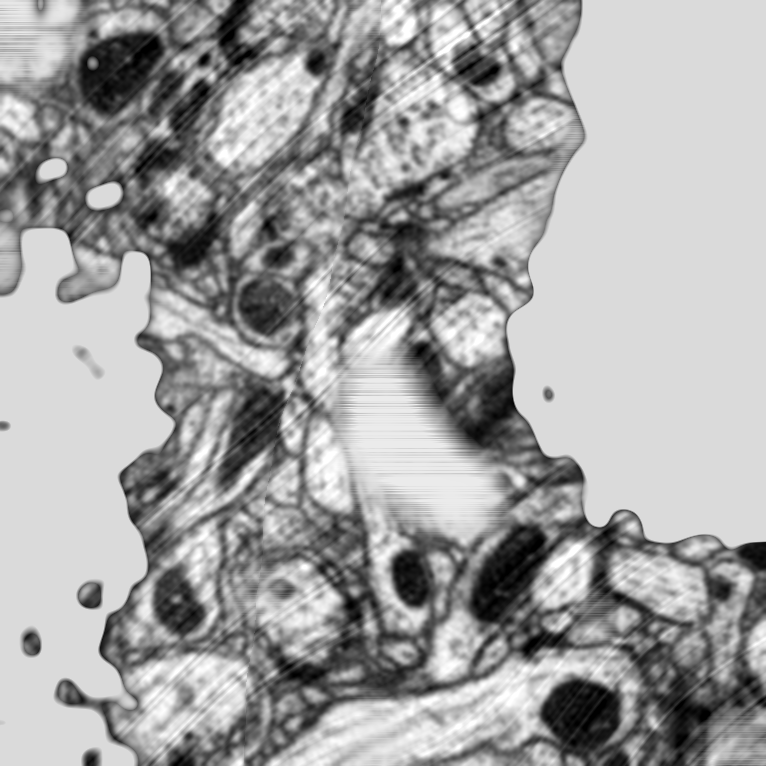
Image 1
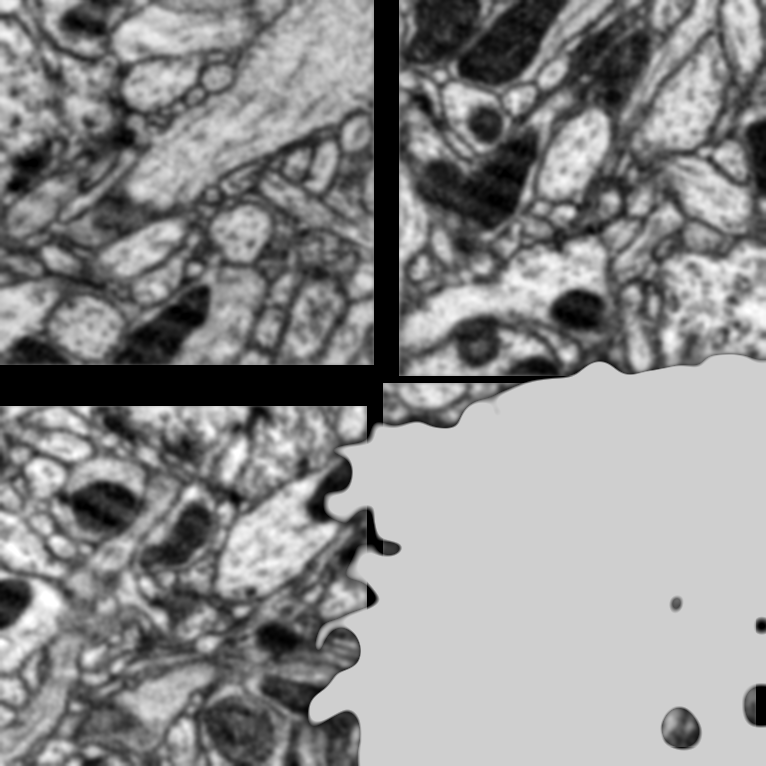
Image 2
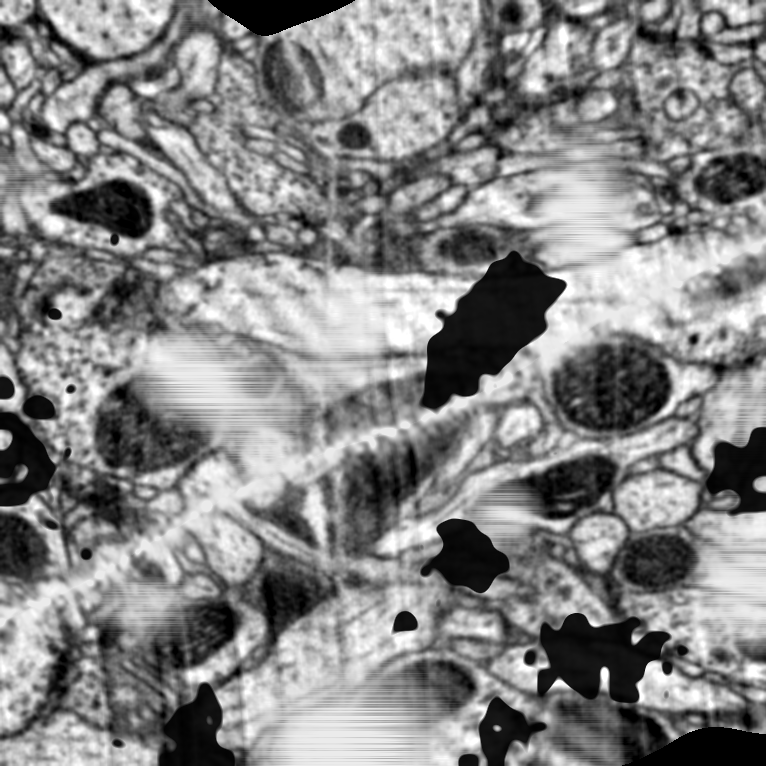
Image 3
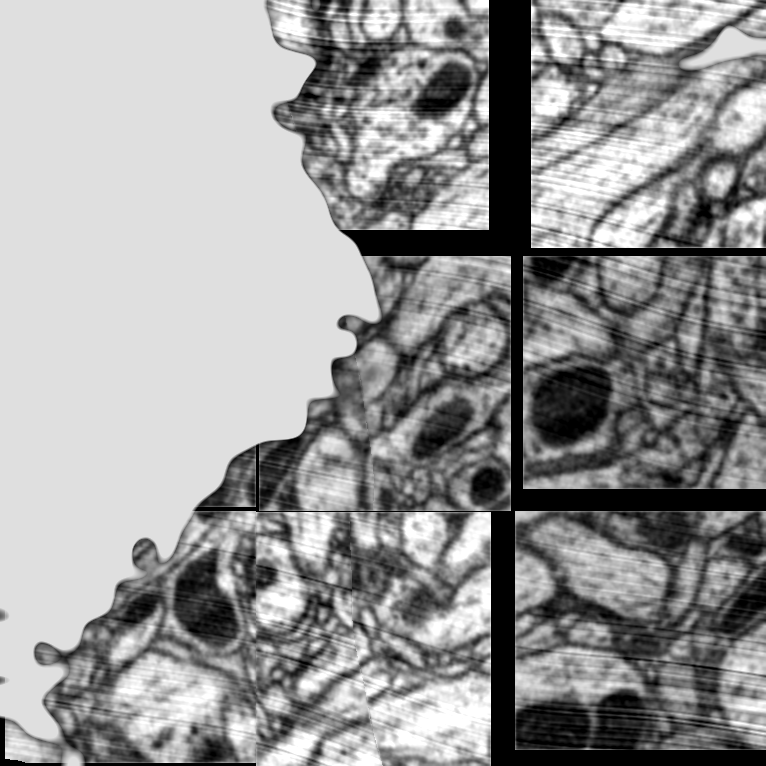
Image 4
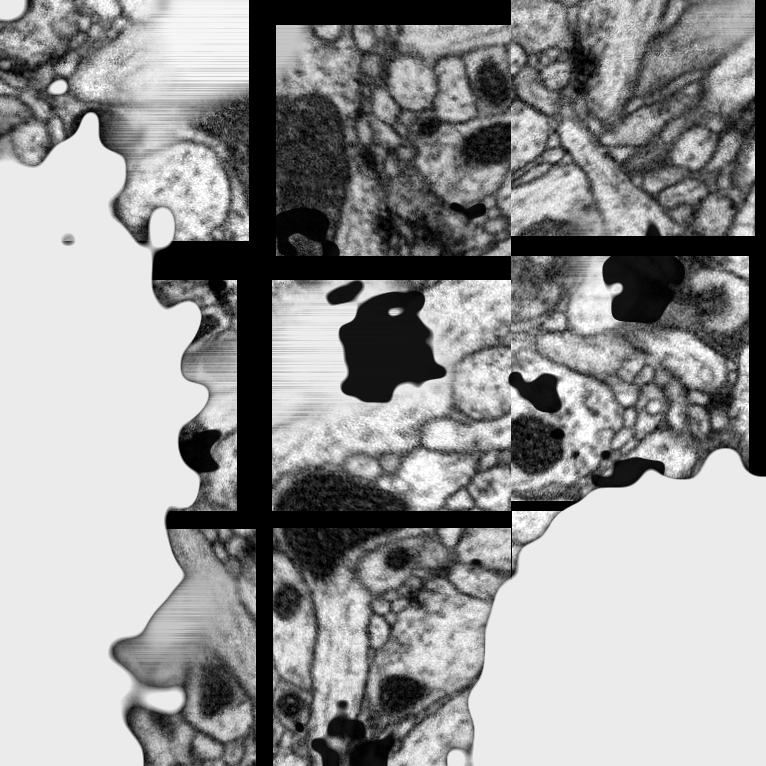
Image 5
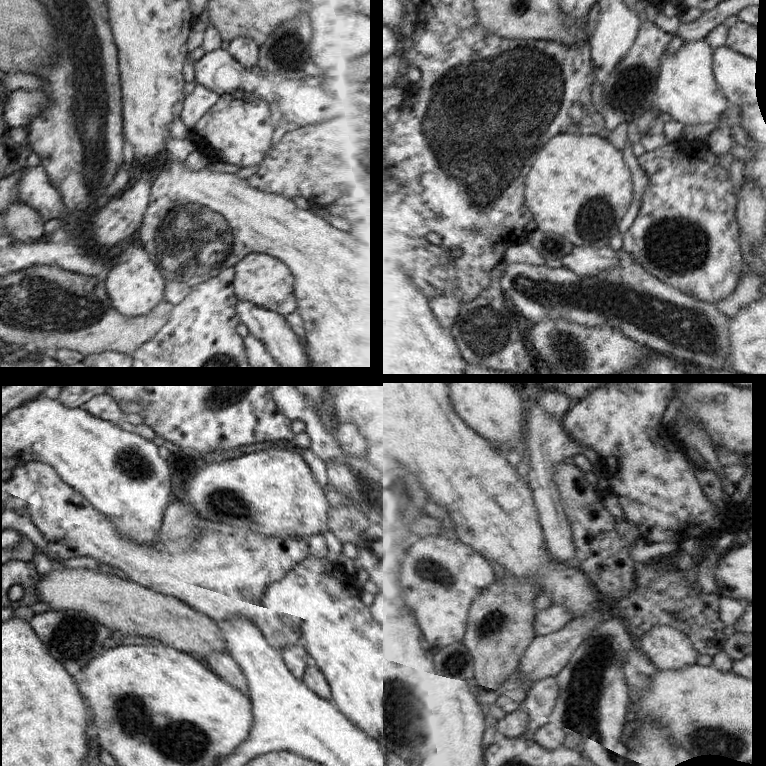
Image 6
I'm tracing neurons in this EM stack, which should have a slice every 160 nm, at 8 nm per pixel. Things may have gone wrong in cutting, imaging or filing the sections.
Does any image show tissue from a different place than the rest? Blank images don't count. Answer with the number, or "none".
3

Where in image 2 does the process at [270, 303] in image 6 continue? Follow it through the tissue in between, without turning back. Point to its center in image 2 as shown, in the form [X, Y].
[85, 327]

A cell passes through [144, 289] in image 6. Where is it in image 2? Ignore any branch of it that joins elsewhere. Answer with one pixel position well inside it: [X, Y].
[242, 233]

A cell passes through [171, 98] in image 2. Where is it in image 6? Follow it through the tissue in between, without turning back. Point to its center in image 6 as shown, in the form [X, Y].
[237, 129]

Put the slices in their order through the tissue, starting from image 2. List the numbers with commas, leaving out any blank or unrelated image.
2, 1, 4, 5, 6

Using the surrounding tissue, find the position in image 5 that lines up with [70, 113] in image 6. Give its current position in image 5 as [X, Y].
[693, 98]

